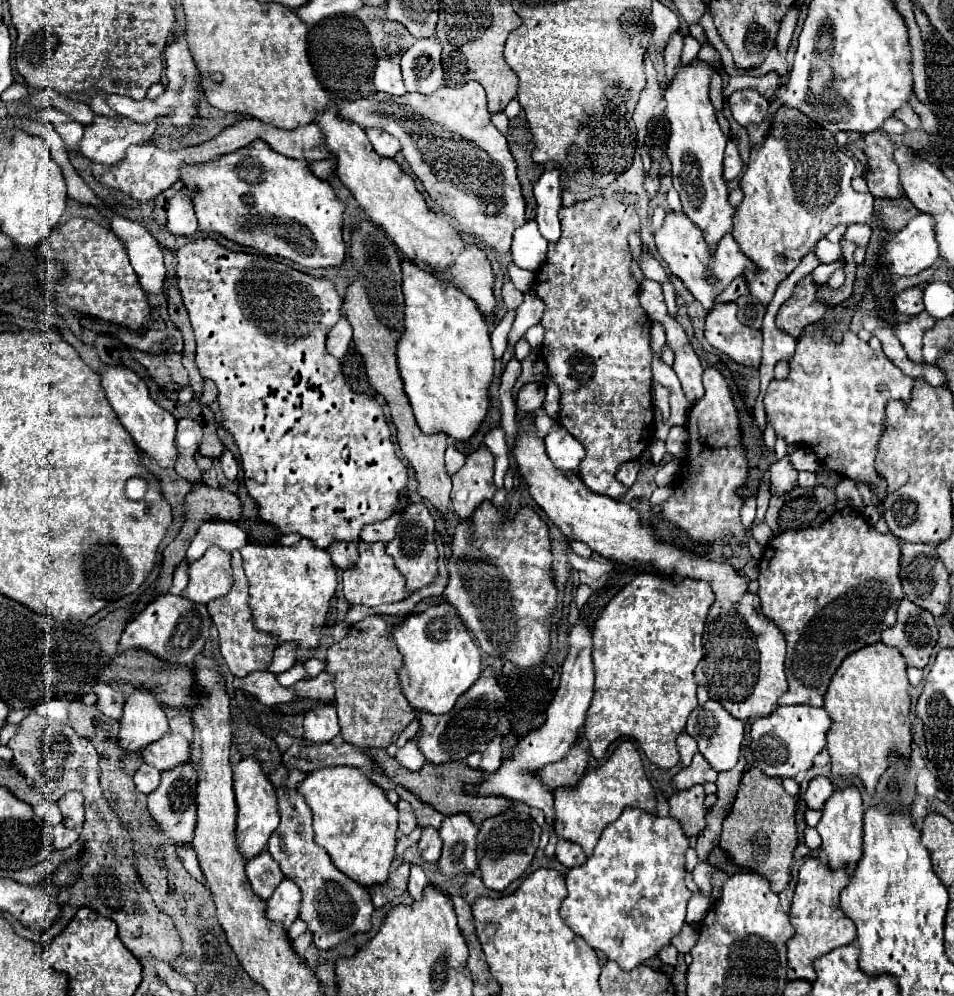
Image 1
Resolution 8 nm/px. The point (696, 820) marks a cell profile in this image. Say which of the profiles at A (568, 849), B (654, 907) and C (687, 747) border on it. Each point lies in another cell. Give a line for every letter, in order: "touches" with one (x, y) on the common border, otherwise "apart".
A: apart
B: touches (680, 823)
C: apart

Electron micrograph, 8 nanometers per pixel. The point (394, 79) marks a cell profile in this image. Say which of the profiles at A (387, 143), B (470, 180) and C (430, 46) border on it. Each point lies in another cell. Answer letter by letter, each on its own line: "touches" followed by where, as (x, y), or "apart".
A: apart
B: touches (391, 93)
C: touches (402, 76)

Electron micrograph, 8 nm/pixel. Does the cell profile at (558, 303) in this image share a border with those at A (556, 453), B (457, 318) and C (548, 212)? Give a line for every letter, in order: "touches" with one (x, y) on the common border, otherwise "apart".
A: touches (577, 440)
B: apart
C: touches (560, 227)

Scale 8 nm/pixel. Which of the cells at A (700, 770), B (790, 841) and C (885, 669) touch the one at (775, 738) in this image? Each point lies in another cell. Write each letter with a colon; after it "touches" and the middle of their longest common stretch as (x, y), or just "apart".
A: apart
B: touches (767, 774)
C: touches (829, 725)

